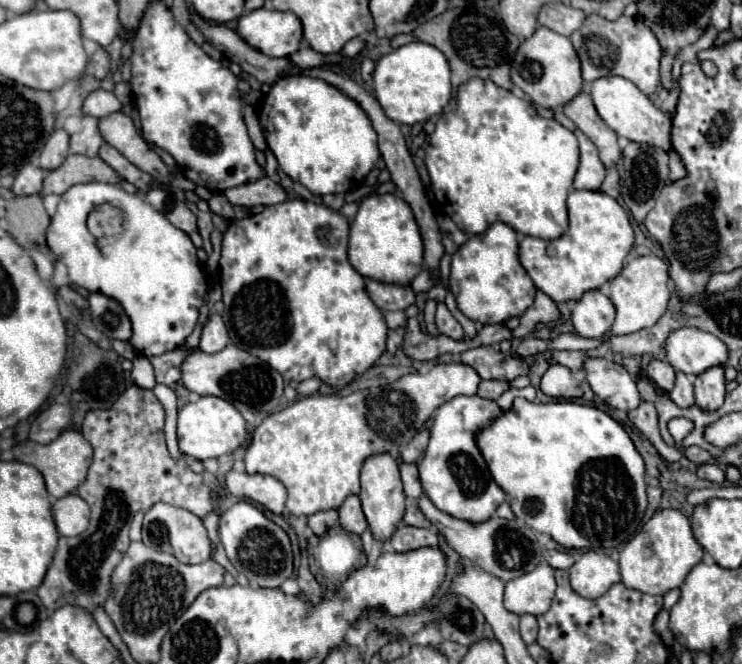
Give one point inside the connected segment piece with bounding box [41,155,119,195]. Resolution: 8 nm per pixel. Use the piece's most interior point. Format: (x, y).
(77, 168)

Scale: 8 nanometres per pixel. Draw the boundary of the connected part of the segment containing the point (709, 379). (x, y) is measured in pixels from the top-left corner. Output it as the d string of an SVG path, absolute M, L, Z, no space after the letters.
M711 367L695 379L695 405L703 411L717 411L725 399L723 367Z

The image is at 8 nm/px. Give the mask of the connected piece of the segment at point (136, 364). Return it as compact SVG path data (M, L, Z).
M143 355L133 359L133 371L131 371L132 382L143 389L153 389L155 387L155 373L151 361Z

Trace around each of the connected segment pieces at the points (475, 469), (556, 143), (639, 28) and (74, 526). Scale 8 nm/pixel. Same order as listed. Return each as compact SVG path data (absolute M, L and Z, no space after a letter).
M479 395L455 397L435 411L433 427L429 431L429 447L425 451L425 459L421 459L417 467L423 491L437 509L457 519L479 523L489 519L497 511L497 507L507 499L505 491L491 477L475 441L477 431L491 425L497 417L501 417L499 405Z
M471 79L469 83L463 83L457 89L457 101L459 107L453 113L443 113L437 123L435 123L435 131L429 139L429 147L427 147L427 155L425 155L425 165L427 171L431 175L431 185L433 185L433 193L435 199L439 201L439 205L443 207L443 211L457 223L457 227L461 227L461 231L469 233L469 235L479 235L485 233L489 225L493 225L495 221L503 221L509 227L513 227L515 231L523 233L523 235L531 235L531 237L539 237L539 239L557 239L567 231L569 219L567 219L567 195L573 189L573 179L579 167L579 143L577 137L565 129L563 125L559 125L555 119L543 119L537 115L535 107L527 101L521 99L517 95L513 95L507 89L497 87L495 83L489 83L489 79Z
M589 15L581 29L571 35L571 43L581 59L585 91L589 85L607 75L619 75L633 81L645 95L651 95L659 87L659 59L661 47L655 33L639 17L621 17L613 23L597 15Z
M71 493L53 503L53 517L61 535L75 537L89 525L89 505L77 493Z

